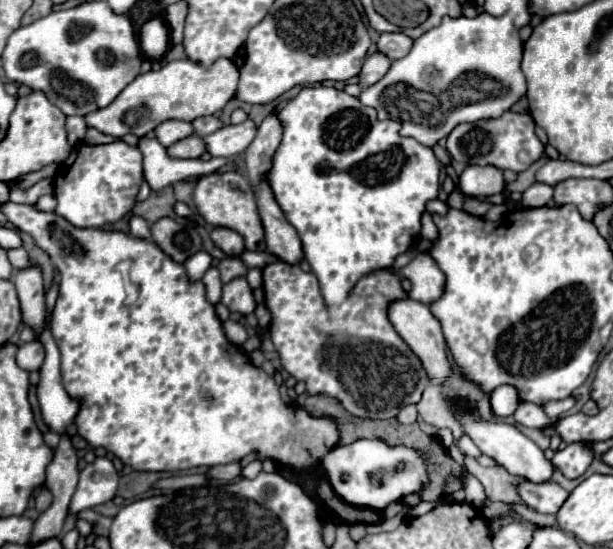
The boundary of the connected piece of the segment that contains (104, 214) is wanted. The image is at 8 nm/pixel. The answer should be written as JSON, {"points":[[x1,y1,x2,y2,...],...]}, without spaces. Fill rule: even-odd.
{"points":[[113,141,107,145,75,145,67,161,59,165,55,177,55,213,75,227,103,227,119,221,133,209,135,195,143,183,141,159,141,151,125,141]]}

